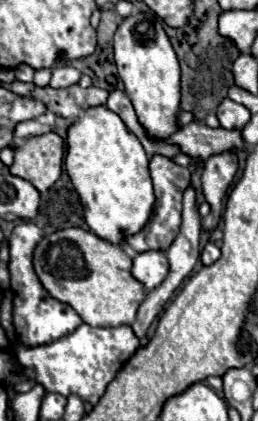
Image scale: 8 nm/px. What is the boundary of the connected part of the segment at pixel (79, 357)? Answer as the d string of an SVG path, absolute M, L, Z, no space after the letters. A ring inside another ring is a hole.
M82 323L74 333L64 335L62 339L42 345L42 347L24 347L18 345L18 361L24 367L36 371L34 383L42 383L46 391L60 395L78 395L90 405L96 405L104 395L108 383L116 377L122 365L140 349L140 339L130 325L118 327L90 327Z

